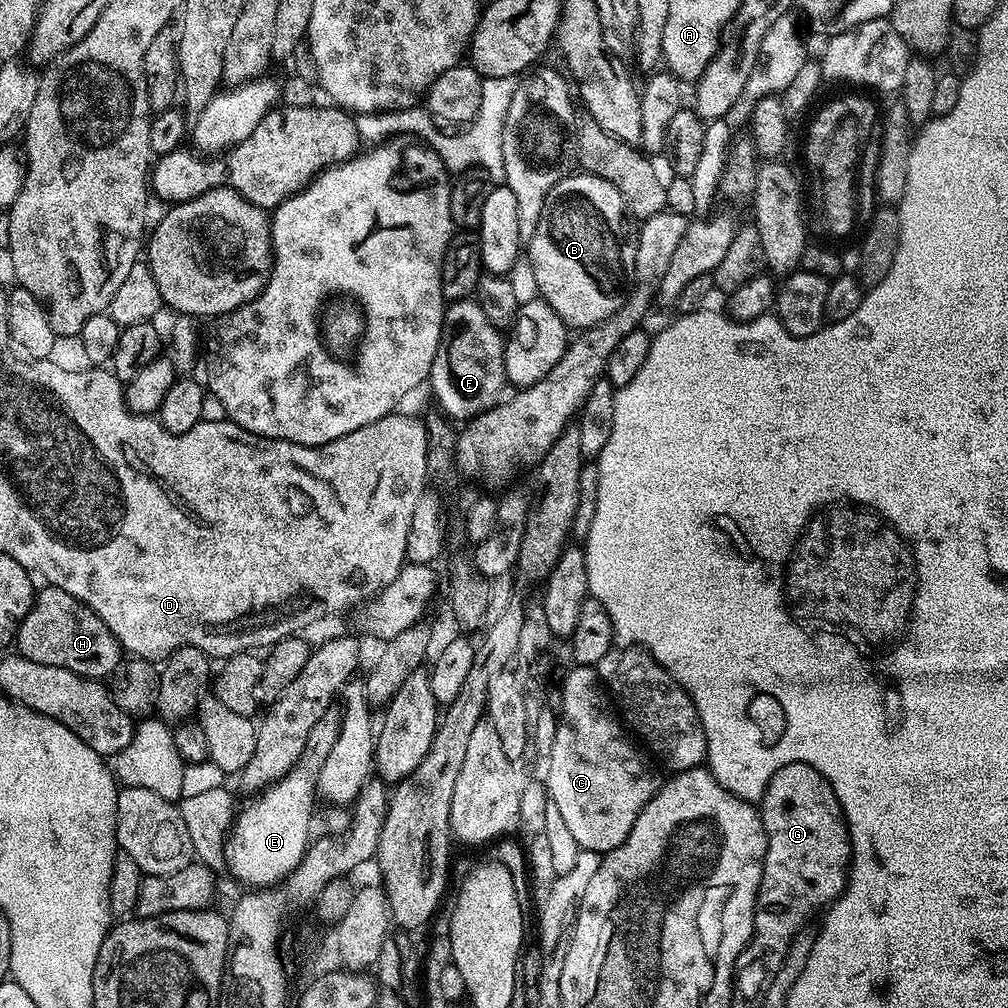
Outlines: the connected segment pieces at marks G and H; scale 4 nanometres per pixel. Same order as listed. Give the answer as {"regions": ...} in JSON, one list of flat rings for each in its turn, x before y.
{"regions":[[[787,764,782,766,782,770,768,777,764,799,759,801,758,811,768,835,768,849,760,889,756,895,752,938,736,960,734,988,739,999,741,996,744,1000,756,1000,761,995,766,981,782,966,784,952,795,932,809,921,808,915,816,911,819,913,844,891,852,859,852,842,848,839,844,811,840,809,830,782,822,773,814,770,812,764]],[[44,586,41,592,39,589,35,593,32,608,16,632,14,648,19,655,30,658,30,662,42,662,42,666,58,666,81,674,96,674,104,667,111,670,122,656,115,634,93,608,66,594,66,590,51,586]]]}

